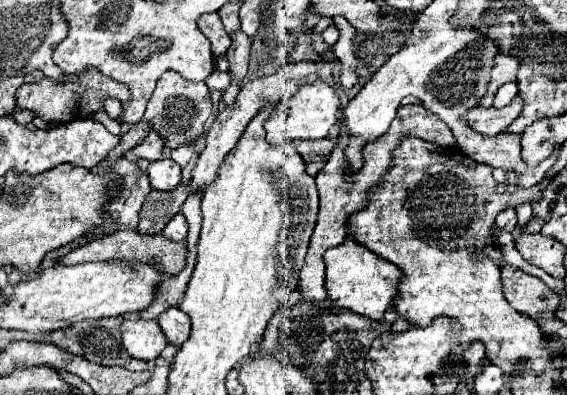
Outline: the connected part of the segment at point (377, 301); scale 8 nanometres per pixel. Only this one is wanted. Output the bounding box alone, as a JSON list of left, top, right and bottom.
[324,235,402,321]

